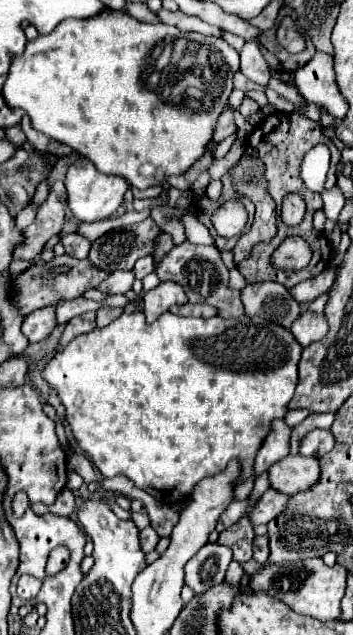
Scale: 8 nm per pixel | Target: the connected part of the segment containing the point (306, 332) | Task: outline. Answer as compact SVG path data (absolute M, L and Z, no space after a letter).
M304 310L292 322L292 328L290 330L296 336L296 340L306 348L314 340L320 340L320 338L324 338L328 334L328 322L326 322L324 314L314 314L314 312Z

